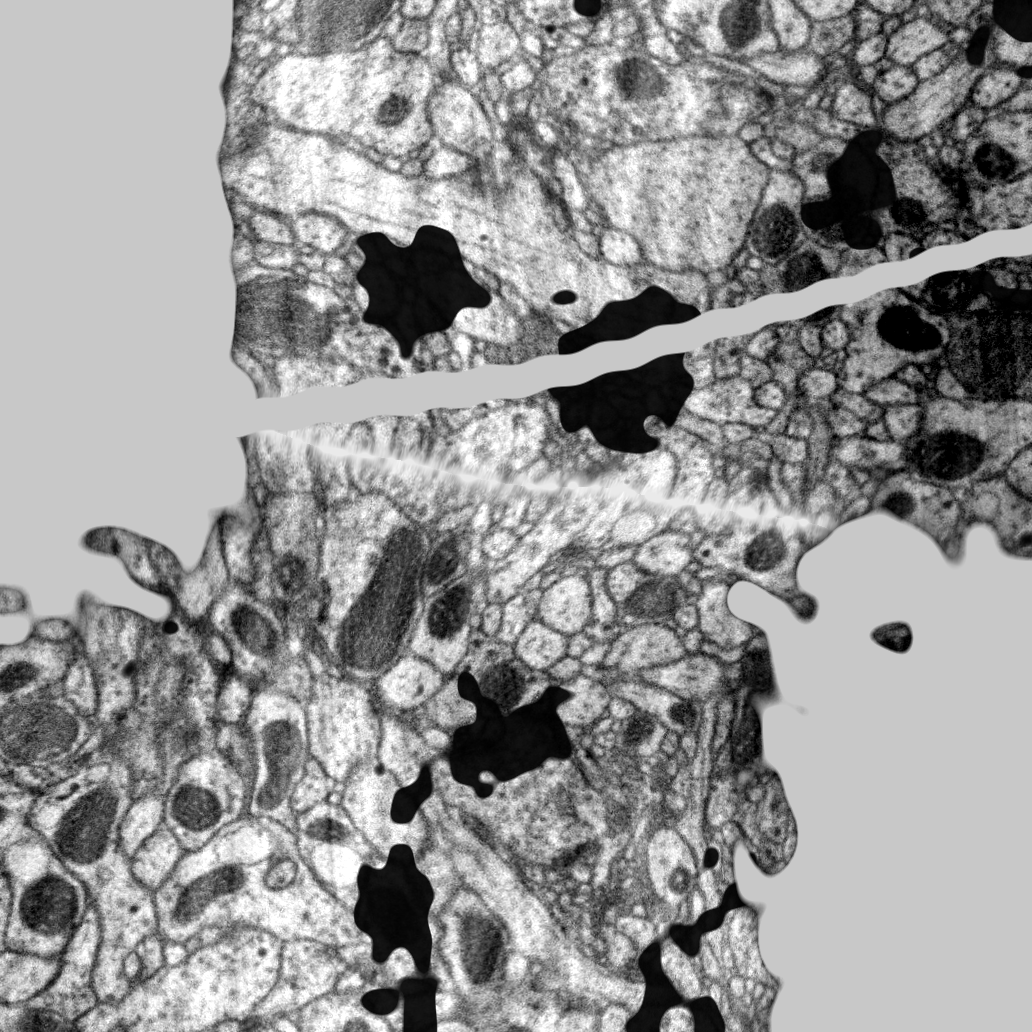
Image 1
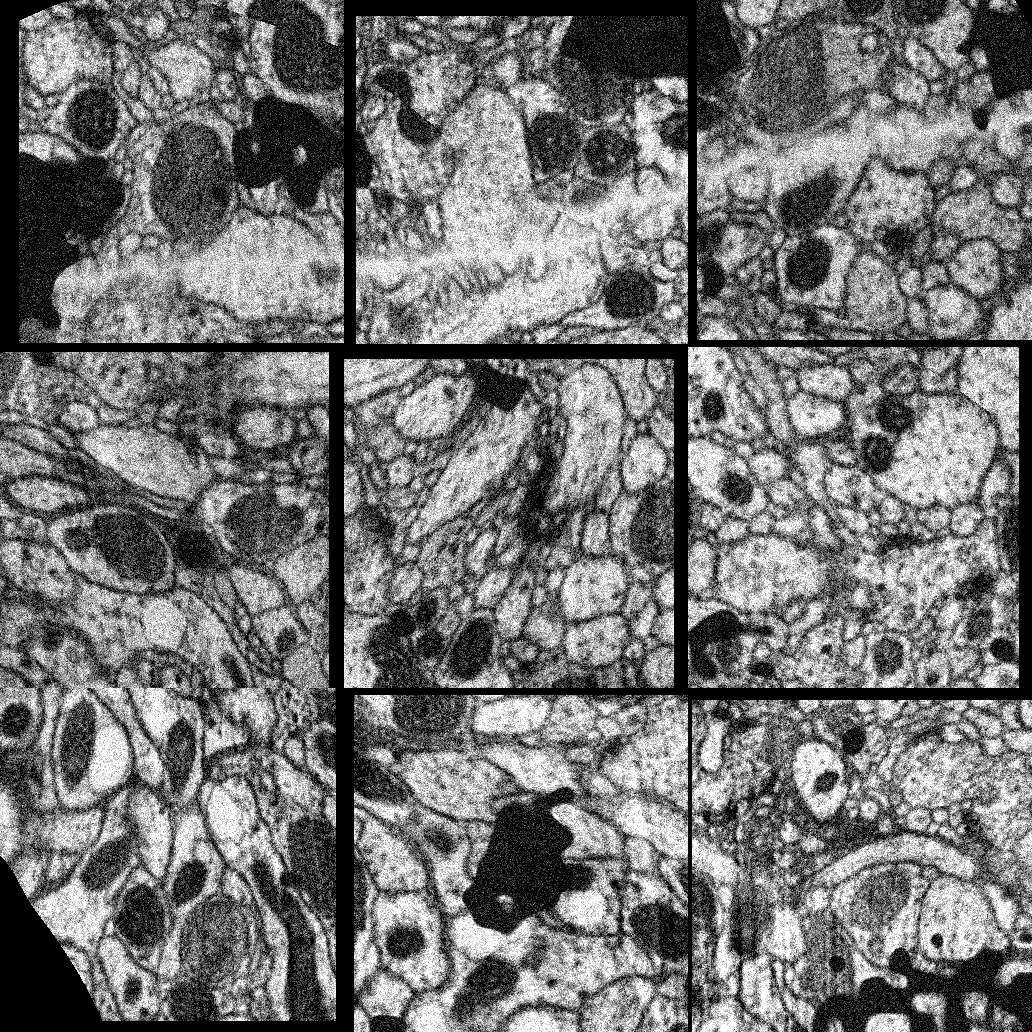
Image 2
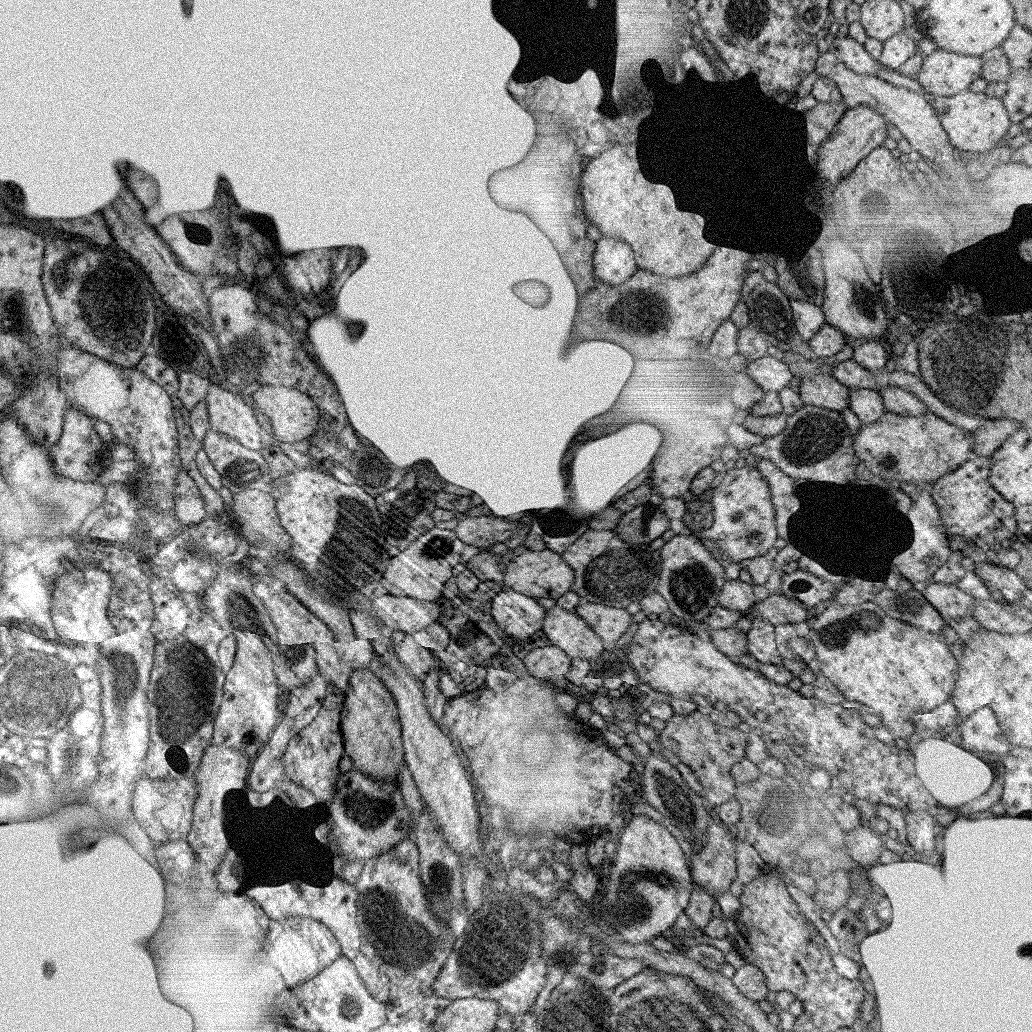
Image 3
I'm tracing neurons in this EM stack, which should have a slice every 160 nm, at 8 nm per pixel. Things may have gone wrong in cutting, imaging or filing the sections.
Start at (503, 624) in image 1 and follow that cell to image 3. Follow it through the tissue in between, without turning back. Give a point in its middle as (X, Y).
(489, 567)

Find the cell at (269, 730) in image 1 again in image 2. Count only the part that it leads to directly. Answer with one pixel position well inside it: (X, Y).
(436, 834)

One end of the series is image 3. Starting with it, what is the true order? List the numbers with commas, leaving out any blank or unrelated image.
3, 2, 1

